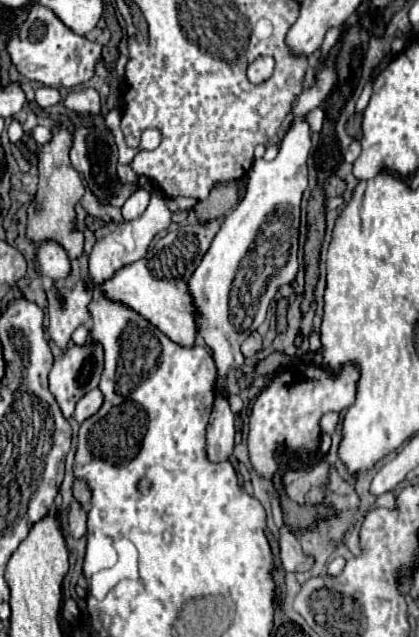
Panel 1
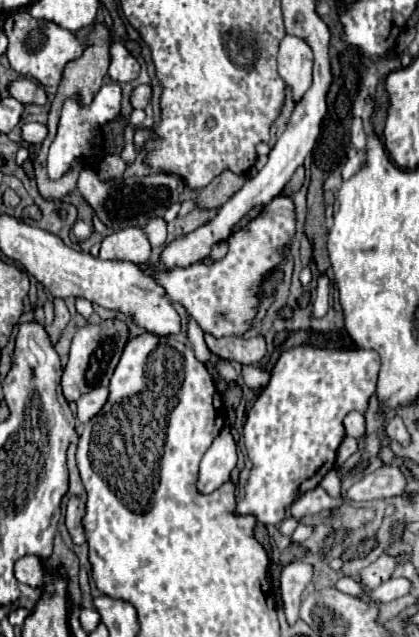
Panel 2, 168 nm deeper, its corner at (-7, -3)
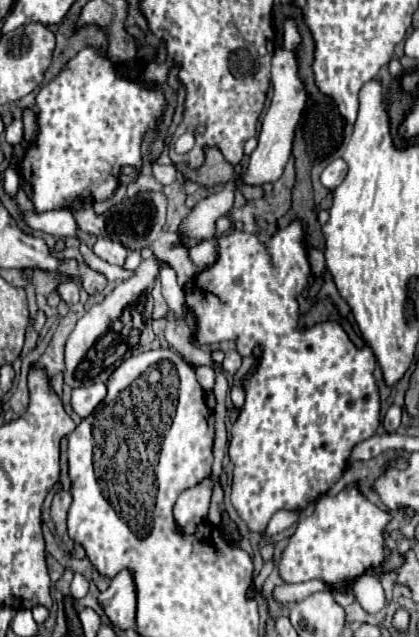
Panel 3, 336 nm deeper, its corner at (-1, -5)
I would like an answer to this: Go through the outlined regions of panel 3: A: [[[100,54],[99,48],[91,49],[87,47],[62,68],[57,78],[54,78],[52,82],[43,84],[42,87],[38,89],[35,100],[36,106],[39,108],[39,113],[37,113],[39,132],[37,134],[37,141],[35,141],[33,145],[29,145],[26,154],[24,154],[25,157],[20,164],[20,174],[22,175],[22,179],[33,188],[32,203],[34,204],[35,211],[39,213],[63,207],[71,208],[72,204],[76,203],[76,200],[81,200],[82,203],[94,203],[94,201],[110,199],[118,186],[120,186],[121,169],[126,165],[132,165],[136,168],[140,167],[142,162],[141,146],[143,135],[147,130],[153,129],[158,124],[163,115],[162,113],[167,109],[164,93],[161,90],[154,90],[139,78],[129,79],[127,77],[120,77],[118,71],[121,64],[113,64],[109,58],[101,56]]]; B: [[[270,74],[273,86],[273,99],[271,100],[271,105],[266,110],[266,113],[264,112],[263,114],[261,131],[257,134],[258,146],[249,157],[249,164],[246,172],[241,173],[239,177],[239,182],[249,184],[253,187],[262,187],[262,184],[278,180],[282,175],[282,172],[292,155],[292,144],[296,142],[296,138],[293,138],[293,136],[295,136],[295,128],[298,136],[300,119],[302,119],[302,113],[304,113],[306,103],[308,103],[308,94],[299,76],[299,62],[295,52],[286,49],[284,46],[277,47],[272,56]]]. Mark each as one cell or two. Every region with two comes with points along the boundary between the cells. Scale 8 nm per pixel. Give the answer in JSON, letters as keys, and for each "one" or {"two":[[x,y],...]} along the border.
{"A":"one","B":"one"}

